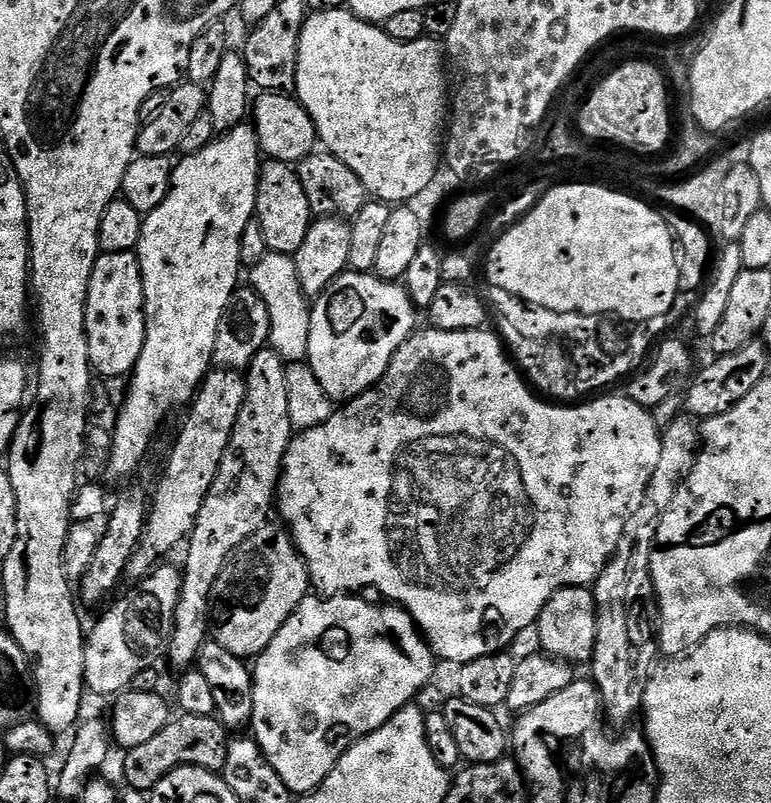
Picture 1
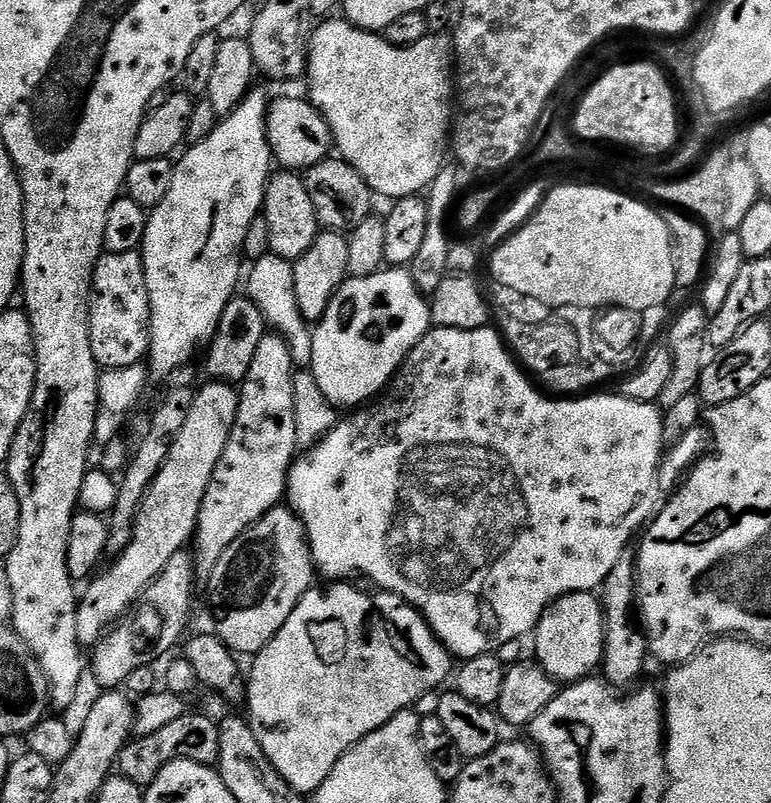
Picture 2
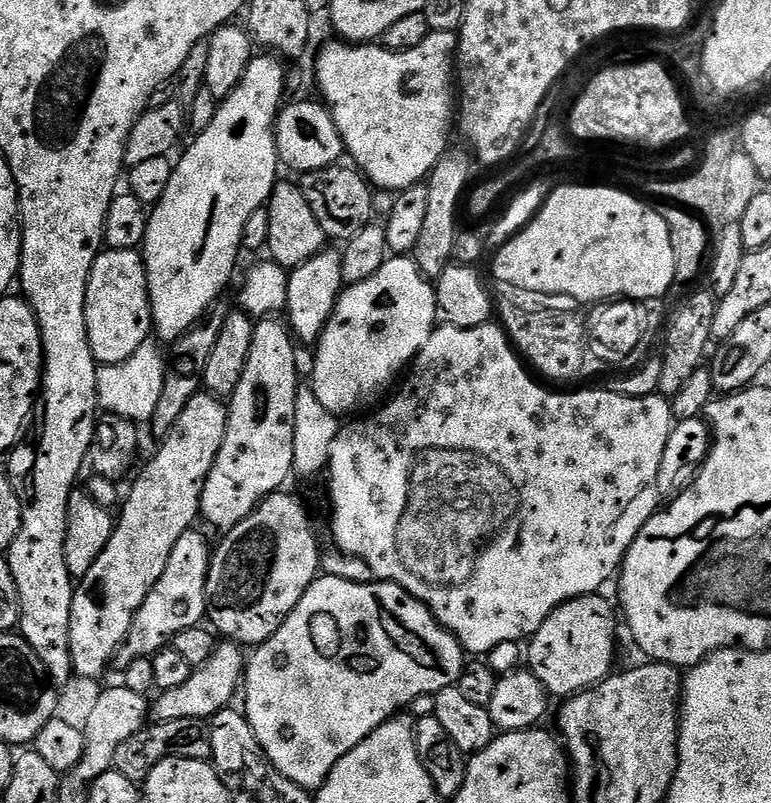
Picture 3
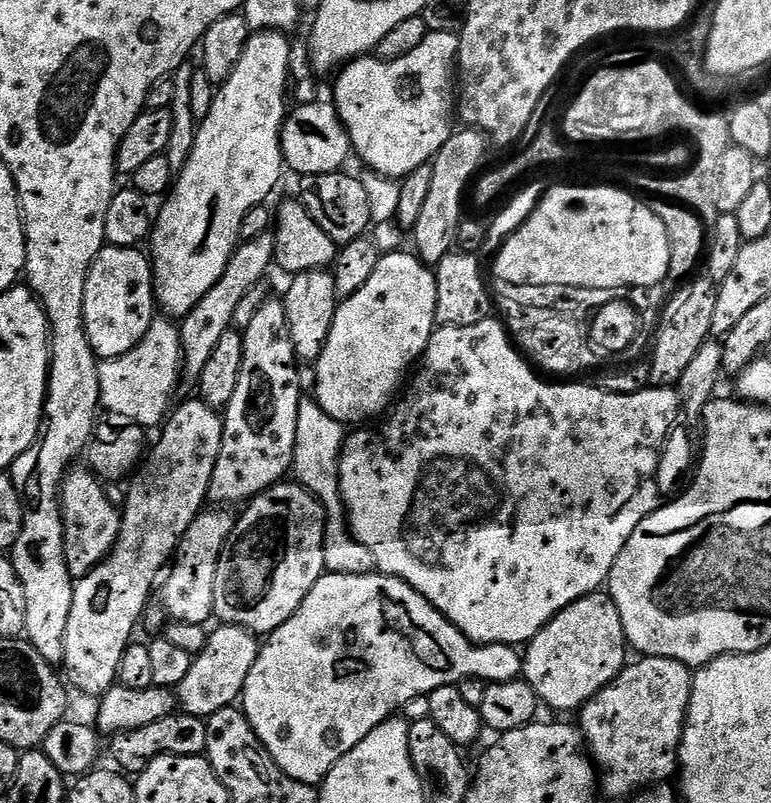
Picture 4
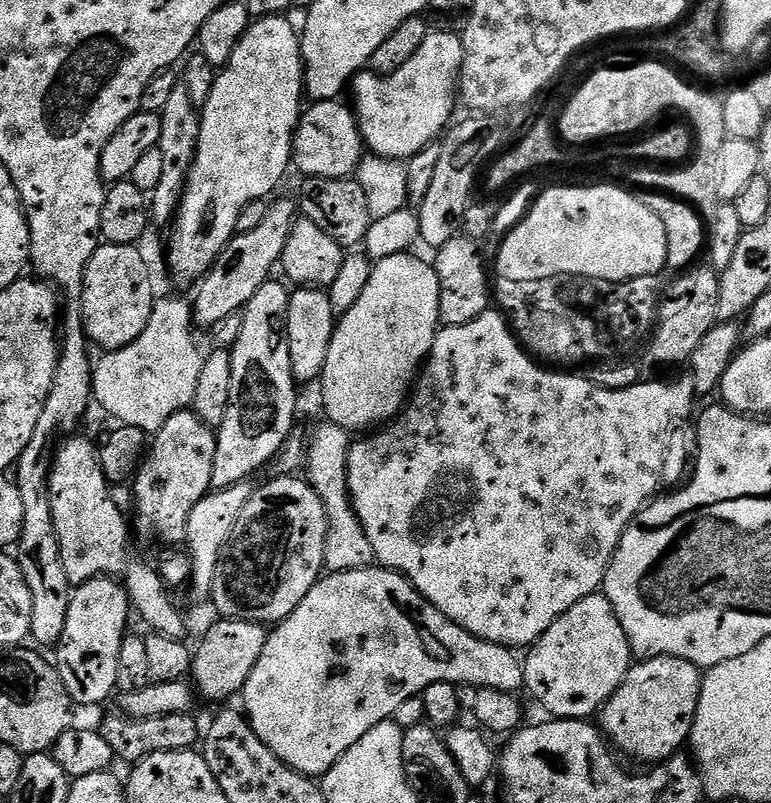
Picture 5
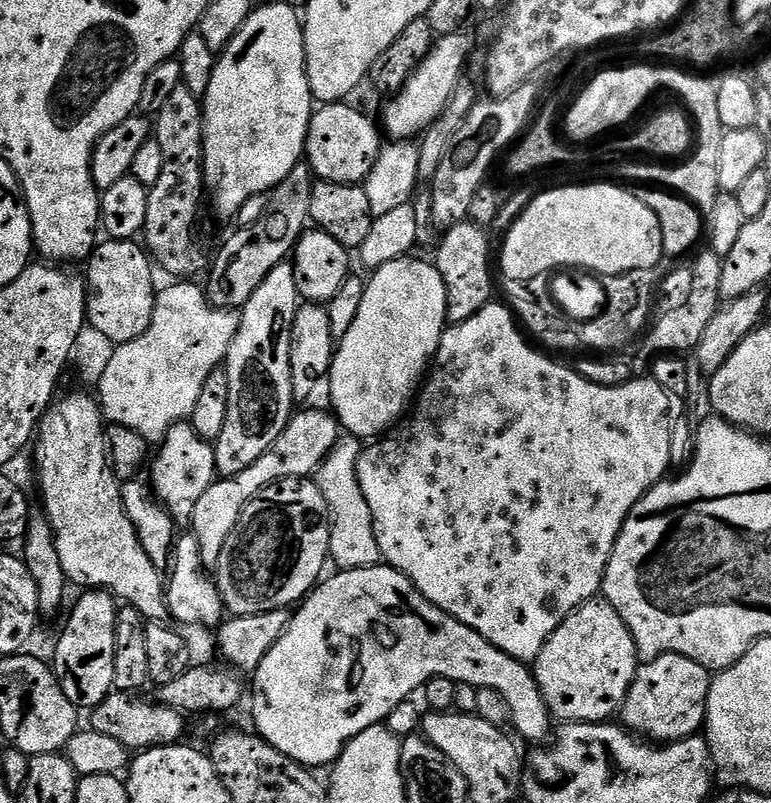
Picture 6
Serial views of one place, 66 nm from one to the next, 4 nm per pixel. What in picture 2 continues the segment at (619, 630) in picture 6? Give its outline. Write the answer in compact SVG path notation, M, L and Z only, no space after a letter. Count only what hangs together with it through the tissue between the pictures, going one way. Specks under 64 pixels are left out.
M571 592L549 604L536 624L535 663L558 682L587 680L604 663L604 605L596 592Z

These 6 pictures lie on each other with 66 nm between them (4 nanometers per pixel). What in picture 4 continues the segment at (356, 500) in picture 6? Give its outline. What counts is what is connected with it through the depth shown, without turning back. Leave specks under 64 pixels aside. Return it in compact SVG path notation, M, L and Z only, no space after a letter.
M315 398L301 399L298 406L298 434L294 442L291 471L294 473L295 483L301 484L317 500L324 511L325 569L334 574L370 574L377 571L374 554L370 554L370 550L366 550L366 546L362 546L362 542L353 538L352 530L348 527L348 511L344 508L344 499L340 489L340 455L344 453L345 439L346 428L343 423L330 418L330 414L326 414L326 410L322 410L322 406Z

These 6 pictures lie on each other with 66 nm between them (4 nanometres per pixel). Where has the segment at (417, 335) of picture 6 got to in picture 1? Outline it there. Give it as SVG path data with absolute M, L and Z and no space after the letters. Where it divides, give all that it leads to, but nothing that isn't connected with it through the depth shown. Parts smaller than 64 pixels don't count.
M349 270L342 273L337 280L330 282L330 286L326 286L326 290L321 296L315 297L314 303L311 305L311 313L309 352L306 363L314 370L314 374L318 374L318 382L322 382L323 388L326 389L326 394L330 394L330 398L333 402L347 402L356 396L361 396L367 388L373 388L386 374L386 370L390 366L390 362L394 358L396 351L410 339L412 333L417 331L418 328L418 324L416 324L418 309L416 305L412 303L412 299L409 298L408 289L404 287L403 283L382 280L379 276L366 272L354 272Z

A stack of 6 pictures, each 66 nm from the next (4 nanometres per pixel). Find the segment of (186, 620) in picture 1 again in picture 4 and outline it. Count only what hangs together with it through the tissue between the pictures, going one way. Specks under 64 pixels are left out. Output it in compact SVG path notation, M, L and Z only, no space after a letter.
M268 298L257 313L247 321L248 329L243 329L244 357L242 374L238 374L238 386L234 398L230 398L227 408L223 409L224 433L222 450L214 466L214 478L210 478L208 500L216 506L232 506L253 500L257 494L285 479L292 467L294 442L298 434L298 406L302 399L297 374L298 361L286 322L283 299Z

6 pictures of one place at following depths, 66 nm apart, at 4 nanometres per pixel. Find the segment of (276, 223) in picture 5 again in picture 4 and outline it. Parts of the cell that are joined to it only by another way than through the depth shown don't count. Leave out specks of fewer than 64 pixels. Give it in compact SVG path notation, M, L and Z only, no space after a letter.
M271 231L253 240L245 240L237 247L235 254L226 266L226 274L218 278L218 283L179 321L180 329L180 358L182 361L182 375L179 387L195 389L202 378L202 370L210 359L210 354L218 347L222 334L226 334L232 327L232 319L239 317L239 306L242 300L264 279L268 267L273 267L276 258L276 237Z

